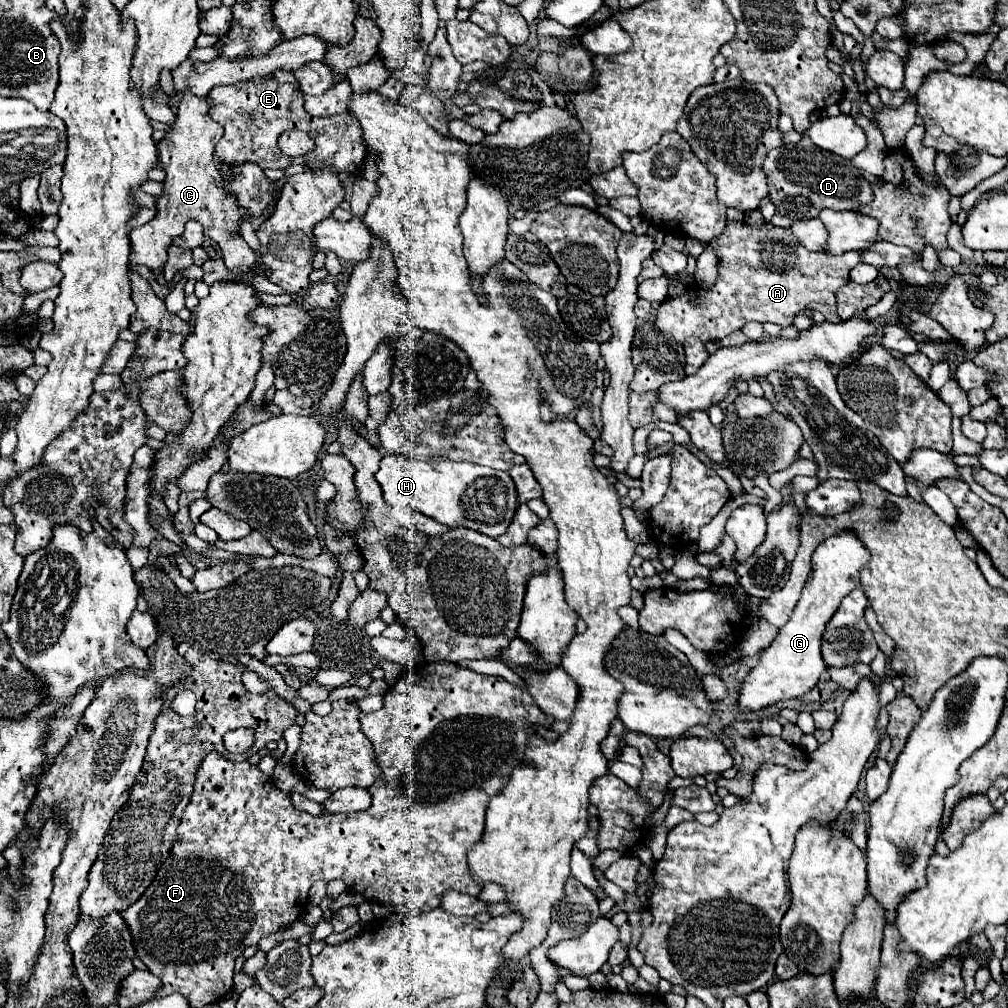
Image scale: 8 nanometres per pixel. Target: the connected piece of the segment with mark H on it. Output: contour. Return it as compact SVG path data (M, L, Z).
M386 455L380 461L376 481L380 483L384 501L390 507L414 509L442 525L468 527L494 539L508 529L518 507L518 491L512 477L506 471L494 471L474 463L456 463L448 459L416 461Z

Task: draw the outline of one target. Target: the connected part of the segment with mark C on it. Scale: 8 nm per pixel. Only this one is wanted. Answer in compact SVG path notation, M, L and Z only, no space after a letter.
M184 93L176 121L166 131L166 137L158 143L160 165L166 171L164 197L158 201L156 217L130 231L130 241L134 245L130 265L146 265L150 271L162 275L168 261L168 247L174 243L174 237L184 233L184 225L194 219L200 221L204 234L212 238L221 250L222 259L233 276L243 275L256 266L253 250L237 234L237 223L240 219L238 201L224 189L222 175L214 163L214 147L224 135L222 125L208 117L210 101L198 99L192 93Z

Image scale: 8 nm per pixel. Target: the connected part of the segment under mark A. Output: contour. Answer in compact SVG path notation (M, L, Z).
M728 223L722 237L714 239L708 247L716 249L720 259L720 273L714 287L702 289L700 285L688 285L684 295L668 297L656 311L656 327L680 343L688 337L698 337L702 343L720 341L732 331L742 329L748 321L786 327L802 309L816 309L826 321L840 321L834 293L850 279L848 273L858 261L874 267L898 267L914 261L910 249L888 241L880 241L866 251L848 251L838 257L830 257L824 251L806 251L794 243L790 229L774 227L772 223L766 223L762 229L754 229L746 223Z

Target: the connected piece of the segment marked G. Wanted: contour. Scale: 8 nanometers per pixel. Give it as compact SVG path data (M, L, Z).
M842 529L816 547L812 555L812 573L802 589L802 597L792 617L784 627L780 627L774 643L764 649L762 657L744 679L738 699L740 709L758 711L776 701L800 697L820 681L822 673L826 671L826 663L820 651L824 629L830 617L840 607L842 597L846 597L852 589L860 587L860 571L866 567L868 561L870 553L860 537L854 533L854 529Z

